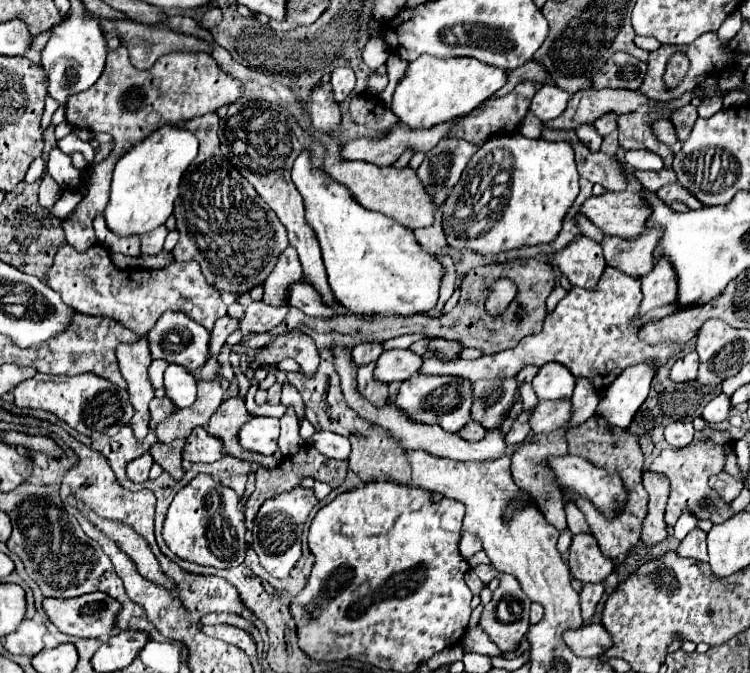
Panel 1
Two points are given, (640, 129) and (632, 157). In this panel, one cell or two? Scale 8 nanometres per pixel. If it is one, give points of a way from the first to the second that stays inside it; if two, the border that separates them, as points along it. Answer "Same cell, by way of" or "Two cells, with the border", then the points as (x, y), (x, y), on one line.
Two cells, with the border (627, 150), (647, 149), (648, 151), (652, 151), (652, 153), (656, 153), (656, 155), (662, 157), (662, 159), (664, 160), (665, 168)

